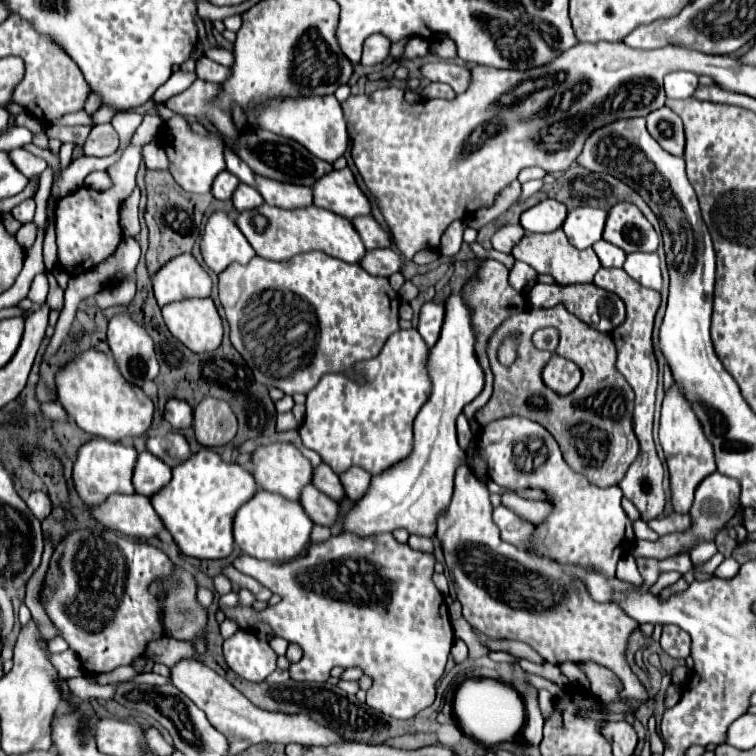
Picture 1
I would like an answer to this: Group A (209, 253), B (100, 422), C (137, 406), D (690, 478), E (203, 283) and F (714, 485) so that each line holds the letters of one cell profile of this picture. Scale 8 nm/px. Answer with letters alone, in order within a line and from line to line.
A
B C
D
E
F

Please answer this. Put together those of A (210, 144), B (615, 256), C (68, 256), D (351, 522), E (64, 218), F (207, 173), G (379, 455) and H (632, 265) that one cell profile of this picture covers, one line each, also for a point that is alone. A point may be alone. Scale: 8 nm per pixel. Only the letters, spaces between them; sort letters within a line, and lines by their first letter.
A F
B
C E
D
G
H

